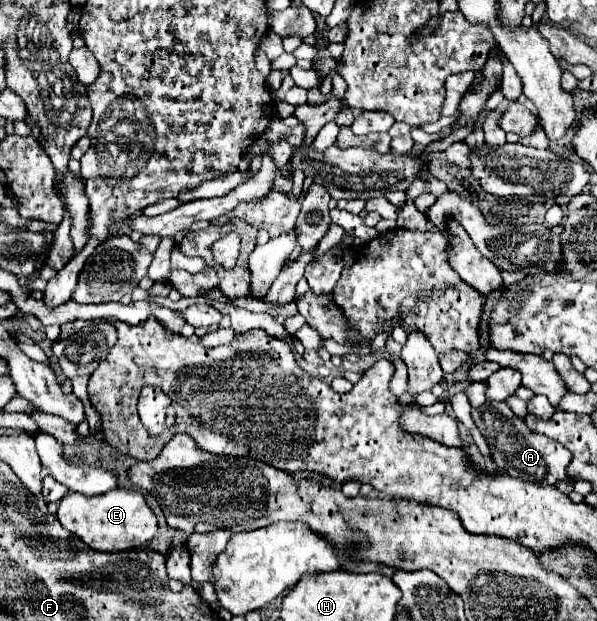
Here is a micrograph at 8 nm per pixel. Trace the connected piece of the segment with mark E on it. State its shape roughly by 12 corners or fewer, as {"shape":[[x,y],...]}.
{"shape":[[68,493],[58,521],[94,551],[130,551],[158,531],[144,495]]}

